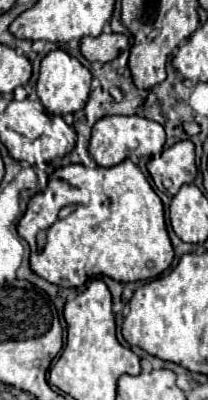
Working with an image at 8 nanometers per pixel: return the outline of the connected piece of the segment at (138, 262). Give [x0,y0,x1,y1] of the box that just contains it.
[17,160,173,288]

